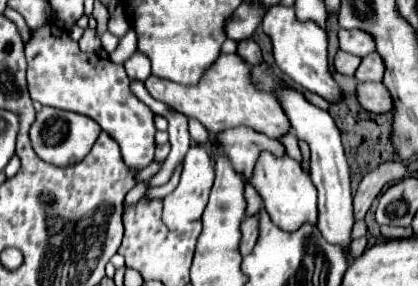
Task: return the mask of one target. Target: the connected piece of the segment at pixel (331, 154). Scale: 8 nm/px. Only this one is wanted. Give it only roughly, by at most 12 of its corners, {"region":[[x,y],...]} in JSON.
{"region":[[267,63],[253,79],[273,91],[311,147],[321,235],[343,247],[353,229],[351,171],[331,115],[279,87]]}

